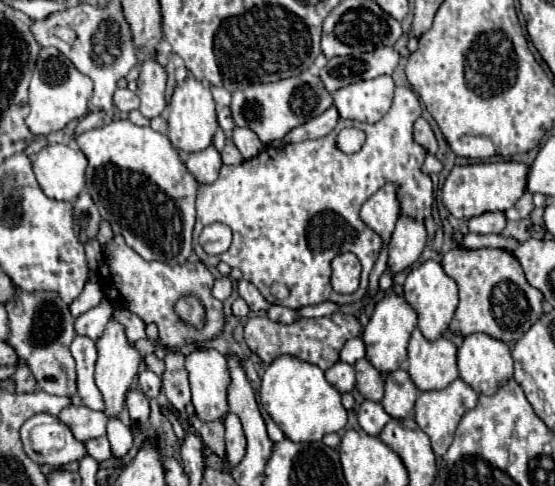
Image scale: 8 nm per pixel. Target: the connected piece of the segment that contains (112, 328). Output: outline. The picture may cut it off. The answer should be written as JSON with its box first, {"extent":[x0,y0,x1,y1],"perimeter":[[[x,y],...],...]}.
{"extent":[95,317,143,417],"perimeter":[[[111,317],[103,335],[95,341],[97,345],[97,351],[99,351],[99,359],[97,359],[97,365],[95,365],[95,385],[99,387],[103,399],[105,399],[105,413],[109,417],[117,415],[121,409],[123,409],[123,403],[125,403],[125,395],[137,375],[137,369],[143,361],[143,357],[139,355],[139,351],[135,349],[133,343],[129,343],[127,335],[125,335],[125,327],[115,319]]]}

